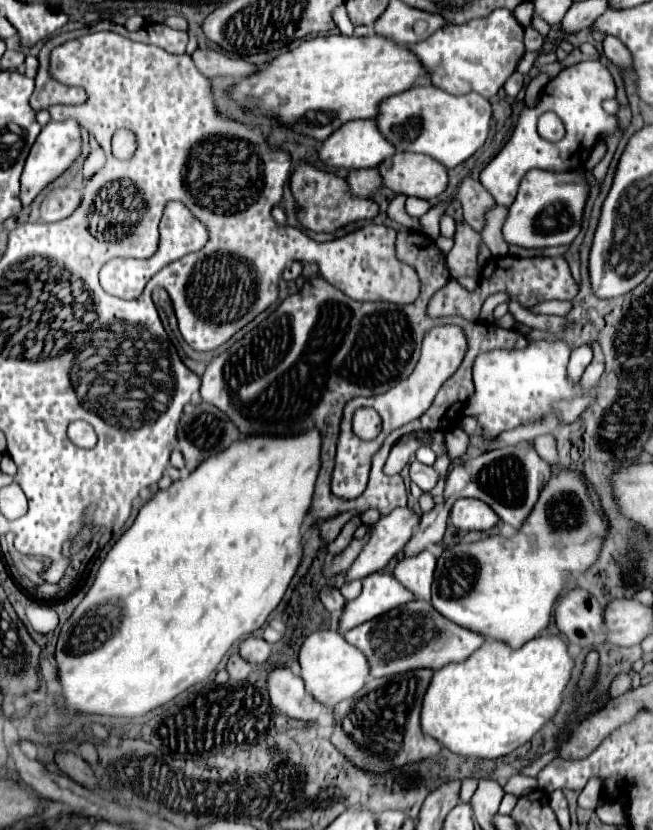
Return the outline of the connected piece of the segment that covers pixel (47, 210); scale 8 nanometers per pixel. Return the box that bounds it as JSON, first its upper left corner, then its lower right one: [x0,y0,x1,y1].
[40,188,80,222]

